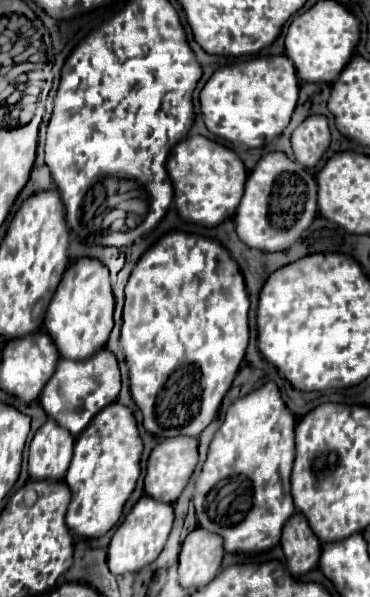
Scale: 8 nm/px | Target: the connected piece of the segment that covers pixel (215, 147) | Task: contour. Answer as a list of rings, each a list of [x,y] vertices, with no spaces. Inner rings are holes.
[[[190,135],[172,149],[166,169],[174,187],[174,203],[182,217],[206,227],[216,227],[224,219],[234,217],[244,195],[244,181],[248,173],[232,149],[202,135]]]

